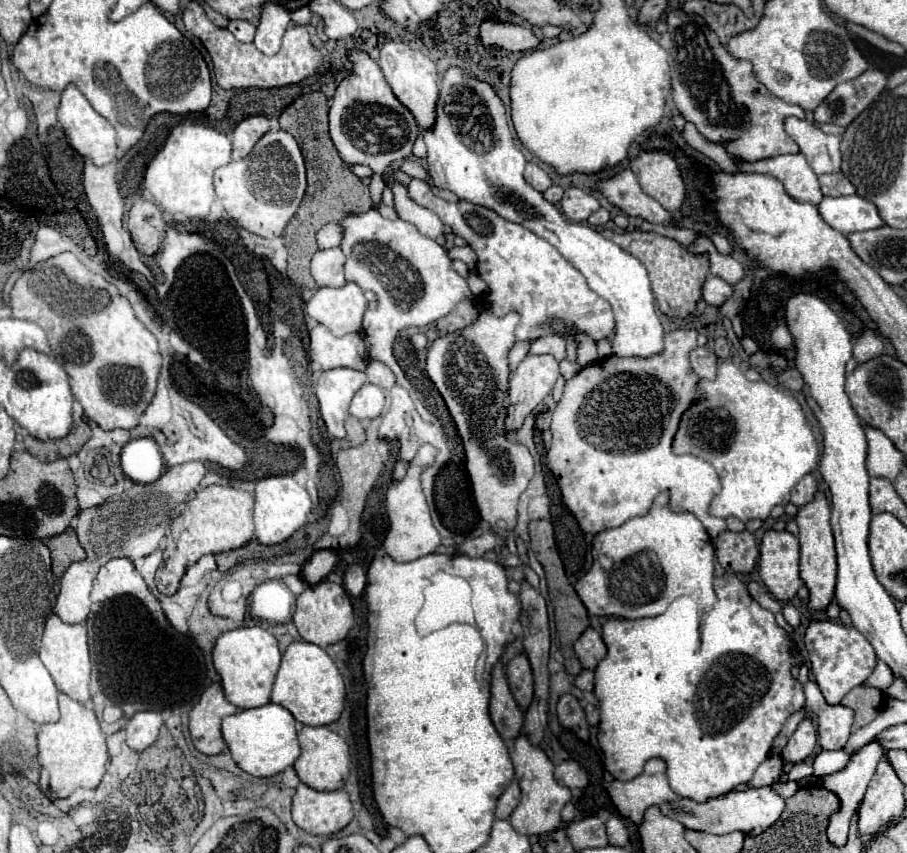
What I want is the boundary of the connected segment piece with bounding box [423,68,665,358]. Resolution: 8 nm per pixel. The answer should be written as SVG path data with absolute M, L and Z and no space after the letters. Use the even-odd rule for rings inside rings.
M461 68L447 70L447 74L441 80L441 96L437 102L437 124L433 126L433 130L423 132L423 140L425 140L427 152L429 152L427 154L427 162L429 162L427 172L431 176L433 186L455 192L459 196L459 200L463 200L463 202L485 206L485 208L497 212L501 218L515 222L515 224L521 224L527 230L531 230L533 234L537 234L539 238L547 240L585 276L587 286L613 306L615 322L617 322L615 338L613 338L613 354L615 356L649 358L649 356L663 352L665 332L663 332L663 326L661 326L657 312L655 312L655 296L651 292L647 268L641 264L641 260L637 260L629 252L621 250L613 240L603 238L587 222L583 226L583 222L567 220L555 204L547 202L541 192L537 192L535 188L531 188L525 182L525 178L523 178L523 170L527 164L525 156L515 146L513 136L509 132L509 126L507 126L503 102L499 100L499 96L495 94L495 90L489 84L485 84L477 78L471 78Z

